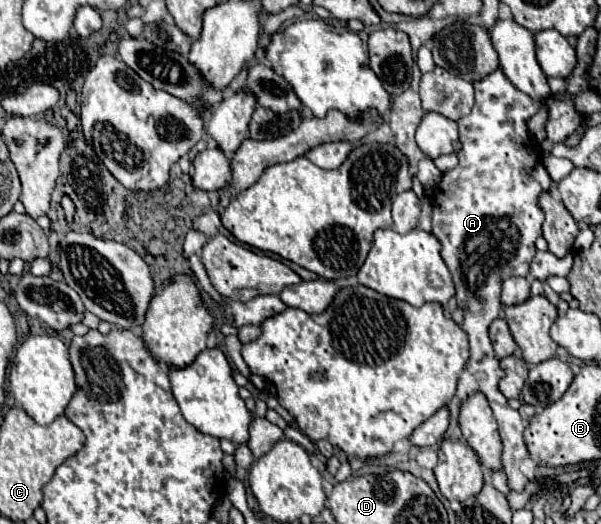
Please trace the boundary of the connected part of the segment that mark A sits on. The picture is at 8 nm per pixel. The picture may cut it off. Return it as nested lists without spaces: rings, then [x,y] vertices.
[[[494,71],[476,81],[474,89],[476,103],[470,115],[458,121],[462,141],[458,165],[444,173],[434,191],[432,233],[442,245],[440,253],[452,273],[456,301],[464,311],[462,329],[470,339],[470,361],[466,369],[482,375],[480,391],[496,415],[504,443],[502,467],[508,475],[508,485],[512,491],[522,491],[528,483],[520,473],[520,461],[528,451],[522,437],[522,417],[508,405],[508,399],[498,387],[504,369],[488,339],[488,327],[500,317],[500,287],[504,279],[530,275],[530,263],[538,251],[534,243],[542,235],[540,227],[544,221],[538,195],[552,185],[552,179],[542,165],[540,145],[528,135],[528,121],[538,111],[540,101],[520,93],[502,71]]]

